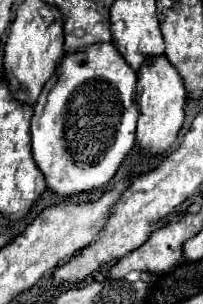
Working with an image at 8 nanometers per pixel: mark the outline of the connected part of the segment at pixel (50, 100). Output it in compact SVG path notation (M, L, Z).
M114 43L90 45L80 53L66 53L56 69L56 75L46 83L32 117L32 157L42 171L46 185L60 197L88 195L104 187L118 171L120 163L136 143L136 119L138 99L136 99L136 73L118 53Z

